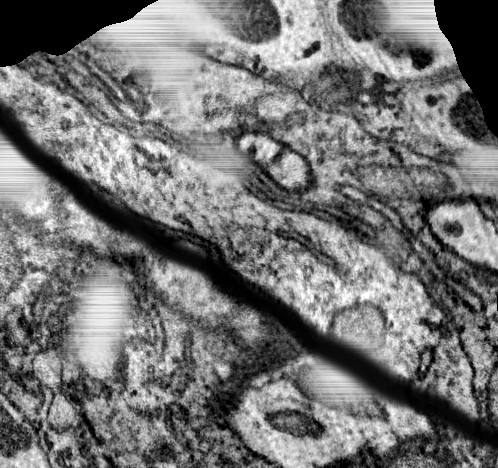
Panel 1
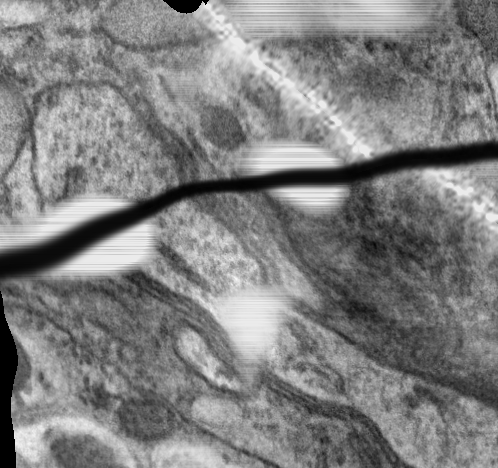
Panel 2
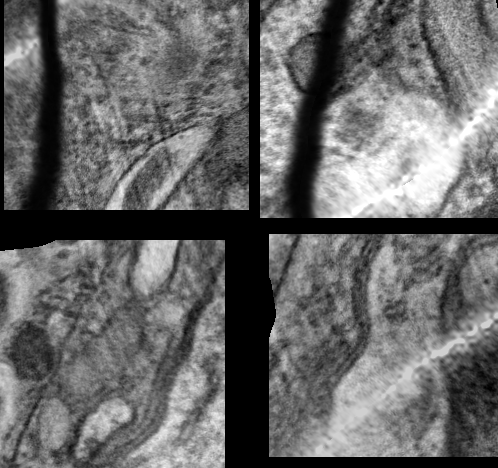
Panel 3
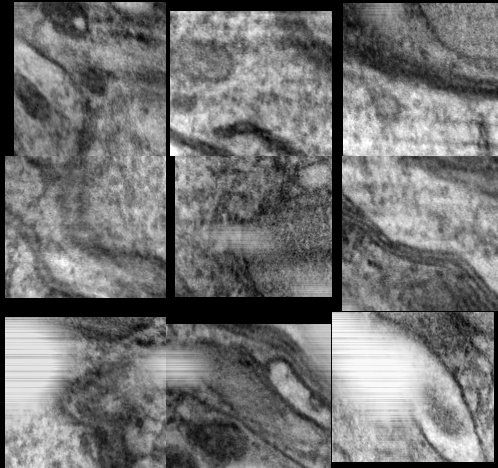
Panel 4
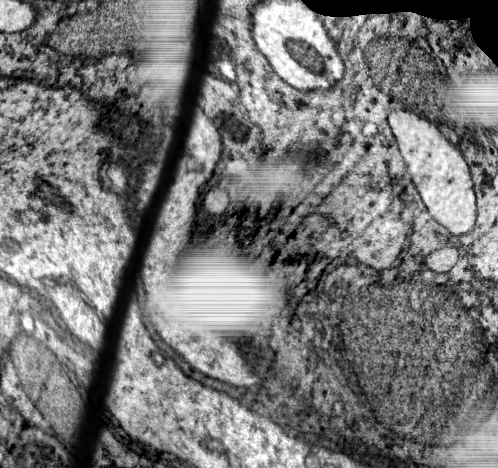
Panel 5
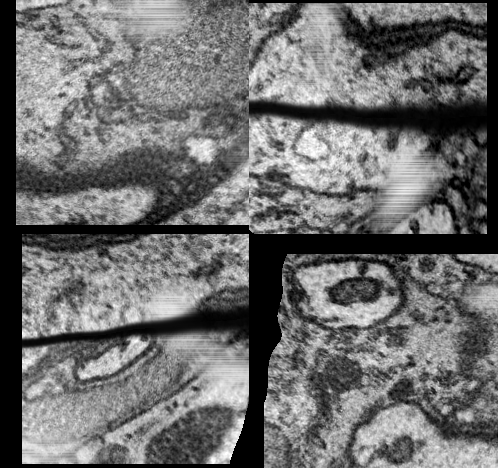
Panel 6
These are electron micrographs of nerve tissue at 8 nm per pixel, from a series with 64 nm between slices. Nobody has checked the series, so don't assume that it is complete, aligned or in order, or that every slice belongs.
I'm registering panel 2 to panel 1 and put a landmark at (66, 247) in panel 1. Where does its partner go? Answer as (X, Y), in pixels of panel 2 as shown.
(452, 276)

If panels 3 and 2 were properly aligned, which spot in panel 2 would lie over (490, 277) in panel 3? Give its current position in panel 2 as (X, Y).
(323, 286)

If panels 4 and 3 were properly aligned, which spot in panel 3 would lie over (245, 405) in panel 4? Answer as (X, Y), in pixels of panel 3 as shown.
(75, 377)

